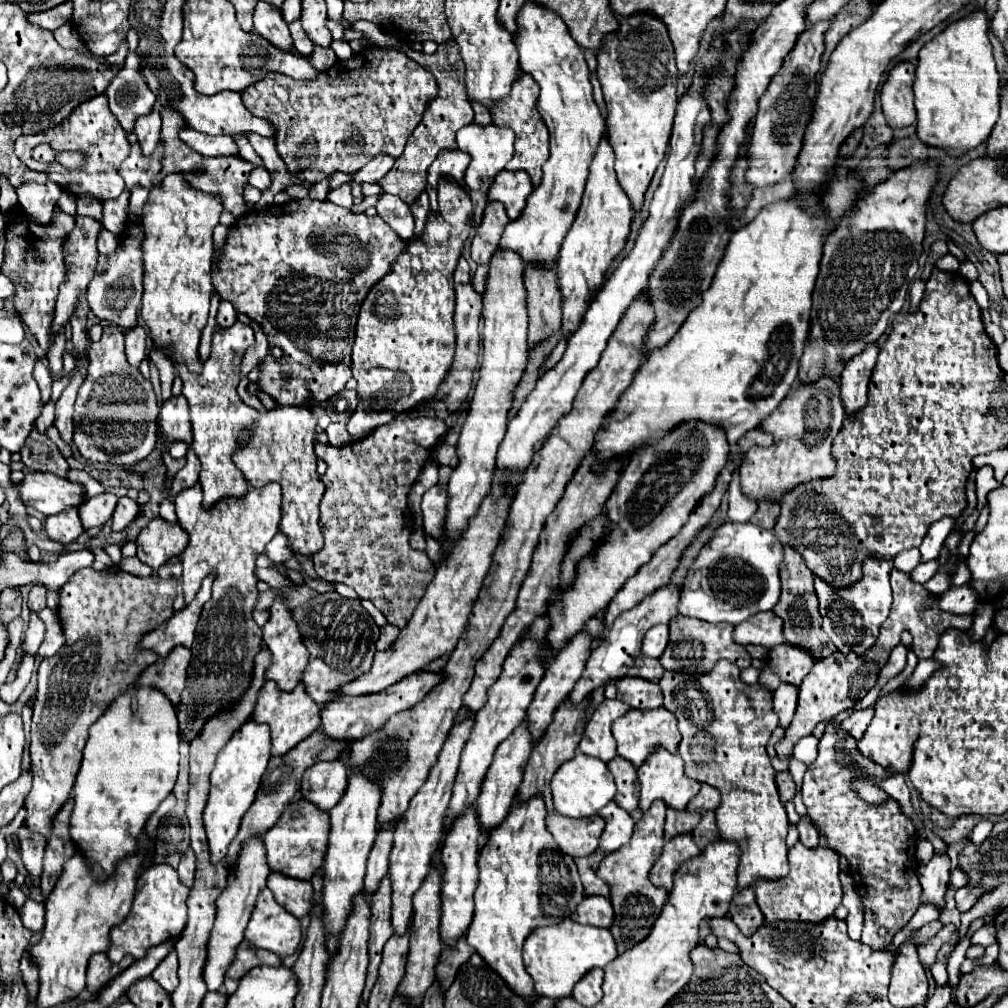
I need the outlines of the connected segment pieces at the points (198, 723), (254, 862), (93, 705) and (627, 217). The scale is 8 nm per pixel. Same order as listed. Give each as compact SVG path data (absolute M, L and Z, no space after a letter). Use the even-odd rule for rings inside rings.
M196 483L188 489L182 489L176 495L178 523L190 535L188 547L182 553L182 565L184 565L184 571L182 571L184 585L182 587L184 587L186 603L194 599L194 595L200 589L202 579L212 571L216 573L214 587L212 587L212 597L202 609L196 639L190 647L192 649L192 661L190 661L190 667L188 667L186 689L182 691L182 699L180 699L180 705L184 705L184 707L178 707L180 733L188 741L192 741L198 735L198 731L202 729L202 725L208 717L212 717L218 711L230 709L232 703L250 685L254 655L260 651L260 645L262 645L262 629L252 619L252 609L254 609L254 603L256 603L256 597L258 597L256 577L254 577L254 569L256 569L254 561L278 531L278 523L280 523L280 517L282 517L280 501L282 501L282 487L278 487L278 483L268 483L260 489L250 489L244 497L224 497L208 509L202 505L202 487L200 487L200 483Z
M254 839L254 843L246 843L246 851L242 851L242 859L238 859L238 871L230 873L226 891L218 897L218 913L208 943L208 961L204 969L204 979L210 991L212 989L216 991L222 985L226 967L230 967L230 963L234 961L236 947L244 939L244 929L248 925L252 907L256 903L256 895L260 889L266 887L268 873L270 869L266 867L266 851L262 851L262 839Z
M86 567L76 571L58 593L60 595L58 619L66 643L62 653L42 659L38 667L38 699L34 705L32 739L30 739L34 785L24 801L24 807L28 811L26 825L42 835L48 835L52 817L70 797L70 791L74 787L80 769L88 727L104 713L104 709L108 707L108 703L114 701L114 697L118 697L122 691L130 689L132 683L136 683L144 667L148 667L158 659L154 651L138 649L138 643L146 631L152 631L154 627L158 627L158 623L164 623L164 619L168 619L174 613L172 603L176 599L176 579L172 577L166 581L158 581L158 577L152 575L150 581L152 583L136 583L134 575L120 569L94 571L92 567Z
M604 131L598 143L598 149L594 153L594 159L590 163L590 175L586 181L580 209L576 213L576 219L570 231L564 237L564 243L558 255L558 285L564 295L564 315L562 315L564 335L574 333L578 329L582 315L588 309L586 301L596 289L604 285L606 269L610 267L612 259L624 249L626 237L630 233L630 221L632 221L630 199L626 197L624 189L620 187L616 179L614 151Z

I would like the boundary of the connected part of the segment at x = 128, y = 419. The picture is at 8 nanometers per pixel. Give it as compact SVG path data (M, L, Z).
M106 325L102 339L92 343L88 353L88 375L74 405L74 445L90 463L138 463L156 445L158 407L152 383L126 361L124 331L118 325Z

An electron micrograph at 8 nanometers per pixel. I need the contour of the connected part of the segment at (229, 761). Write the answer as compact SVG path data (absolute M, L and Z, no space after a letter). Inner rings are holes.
M246 721L242 727L232 735L232 739L226 743L226 747L218 753L216 767L210 775L210 797L208 805L204 809L204 827L208 835L210 845L210 859L218 863L226 857L228 845L238 833L242 815L248 811L250 803L256 797L256 789L260 785L260 779L266 771L268 759L270 759L270 729L264 723Z

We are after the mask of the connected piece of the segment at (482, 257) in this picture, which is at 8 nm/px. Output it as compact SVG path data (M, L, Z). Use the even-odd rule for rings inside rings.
M490 201L484 211L482 225L478 227L478 233L472 239L472 259L476 263L490 261L490 255L498 249L498 241L500 241L502 231L508 221L510 219L506 215L504 205L498 201Z

